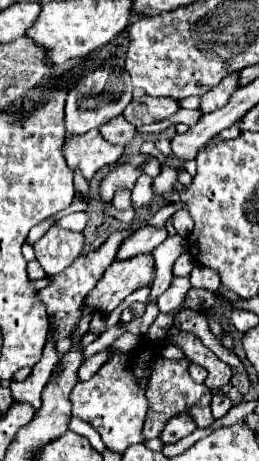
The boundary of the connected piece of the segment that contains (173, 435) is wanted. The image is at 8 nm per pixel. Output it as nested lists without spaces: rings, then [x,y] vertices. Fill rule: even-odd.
[[[177,415],[177,417],[169,419],[169,423],[165,425],[165,429],[161,433],[161,441],[163,443],[177,443],[183,437],[191,435],[195,429],[197,429],[197,425],[189,415]]]

